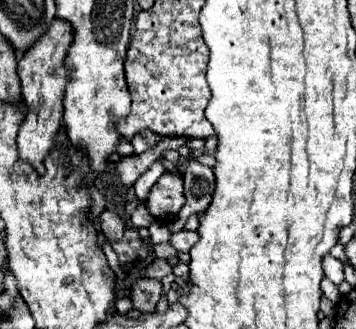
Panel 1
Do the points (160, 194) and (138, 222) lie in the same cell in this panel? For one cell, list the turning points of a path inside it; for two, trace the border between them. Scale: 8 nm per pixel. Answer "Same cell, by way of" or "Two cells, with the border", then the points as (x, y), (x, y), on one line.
Two cells, with the border (144, 202), (144, 206), (146, 206), (148, 212), (150, 212), (150, 214), (152, 214), (152, 216), (157, 220)

